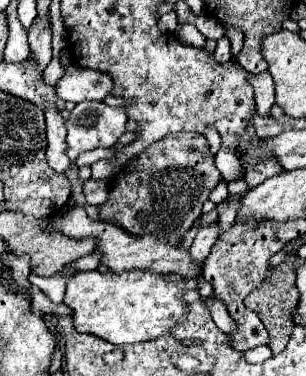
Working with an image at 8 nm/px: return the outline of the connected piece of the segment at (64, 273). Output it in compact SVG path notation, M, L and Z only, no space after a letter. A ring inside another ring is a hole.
M68 268L56 272L53 276L48 276L47 278L34 274L32 284L38 286L52 302L60 304L63 302L66 284L68 284L68 280L70 280L72 276L74 276L74 273Z

